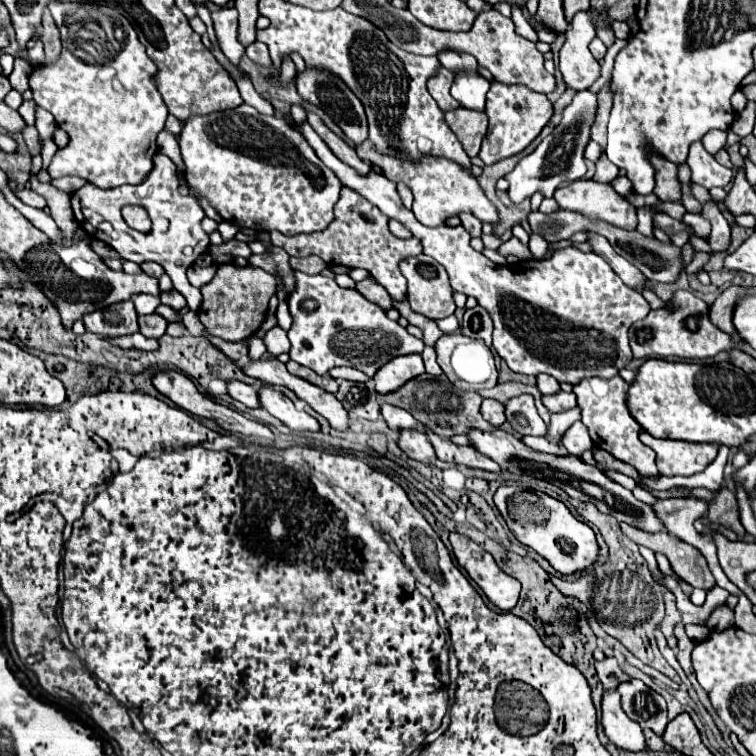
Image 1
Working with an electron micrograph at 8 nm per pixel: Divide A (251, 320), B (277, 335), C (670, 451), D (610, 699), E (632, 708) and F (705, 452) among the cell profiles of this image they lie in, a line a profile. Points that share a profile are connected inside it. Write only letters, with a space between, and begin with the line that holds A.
A
B
C F
D
E

